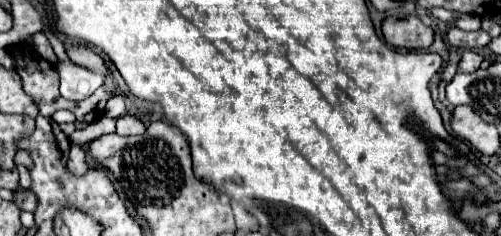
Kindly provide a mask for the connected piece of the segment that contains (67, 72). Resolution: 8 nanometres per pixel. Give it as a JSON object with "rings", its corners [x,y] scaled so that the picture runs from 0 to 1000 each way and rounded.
{"rings":[[[114,254],[110,280],[122,322],[122,407],[134,424],[178,415],[210,347],[206,314],[174,297],[142,254]]]}

